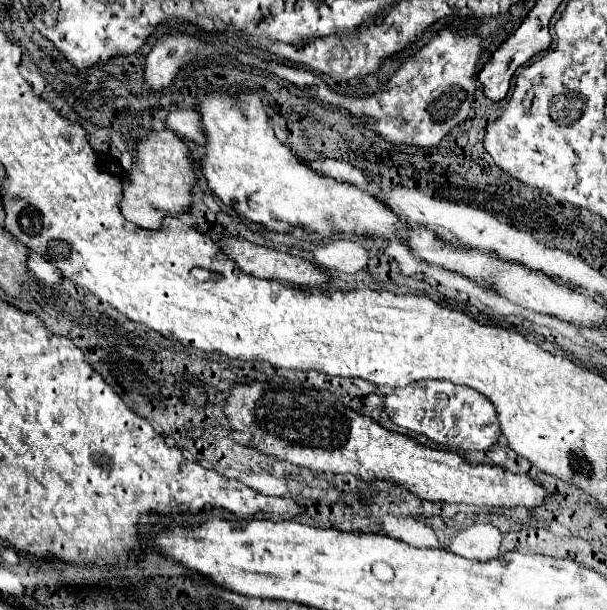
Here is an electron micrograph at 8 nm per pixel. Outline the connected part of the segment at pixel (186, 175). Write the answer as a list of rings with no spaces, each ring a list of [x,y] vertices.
[[[171,130],[149,132],[137,146],[135,168],[125,182],[121,212],[127,220],[147,230],[159,230],[165,216],[181,216],[191,208],[191,190],[197,184],[195,160],[187,144]]]

